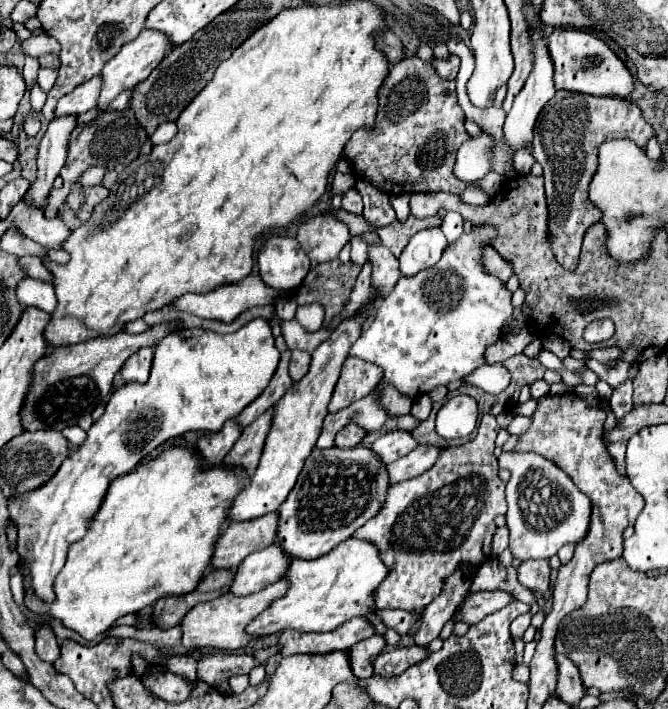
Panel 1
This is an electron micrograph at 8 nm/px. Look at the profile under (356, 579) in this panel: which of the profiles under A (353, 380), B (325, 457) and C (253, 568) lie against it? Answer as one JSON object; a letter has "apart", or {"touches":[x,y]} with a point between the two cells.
{"A":"apart","B":{"touches":[324,554]},"C":{"touches":[286,568]}}

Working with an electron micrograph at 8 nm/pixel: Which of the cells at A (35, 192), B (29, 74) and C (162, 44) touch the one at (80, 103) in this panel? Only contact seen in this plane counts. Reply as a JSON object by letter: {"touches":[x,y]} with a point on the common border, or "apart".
{"A":{"touches":[65,115]},"B":"apart","C":{"touches":[100,90]}}

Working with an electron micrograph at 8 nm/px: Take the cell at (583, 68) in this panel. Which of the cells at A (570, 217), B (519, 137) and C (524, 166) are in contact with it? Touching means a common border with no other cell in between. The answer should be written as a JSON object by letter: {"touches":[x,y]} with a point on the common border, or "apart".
{"A":{"touches":[592,95]},"B":{"touches":[552,63]},"C":"apart"}

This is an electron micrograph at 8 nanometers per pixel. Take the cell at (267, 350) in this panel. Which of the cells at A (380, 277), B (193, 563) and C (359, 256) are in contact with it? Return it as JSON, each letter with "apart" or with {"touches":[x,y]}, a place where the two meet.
{"A":"apart","B":{"touches":[72,543]},"C":"apart"}

